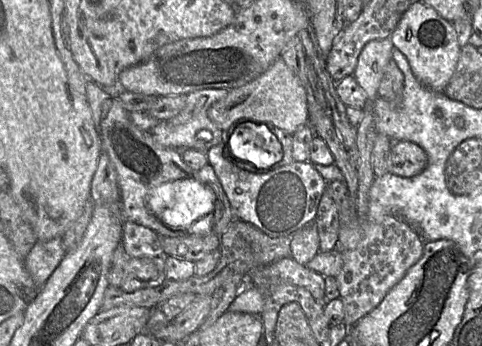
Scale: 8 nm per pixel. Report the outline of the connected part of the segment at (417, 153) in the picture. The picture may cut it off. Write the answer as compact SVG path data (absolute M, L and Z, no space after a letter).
M406 140L392 143L388 173L409 178L421 174L427 165L427 154L419 145Z

